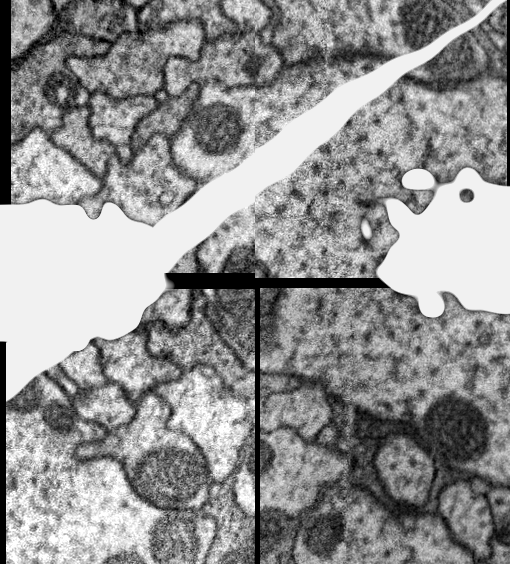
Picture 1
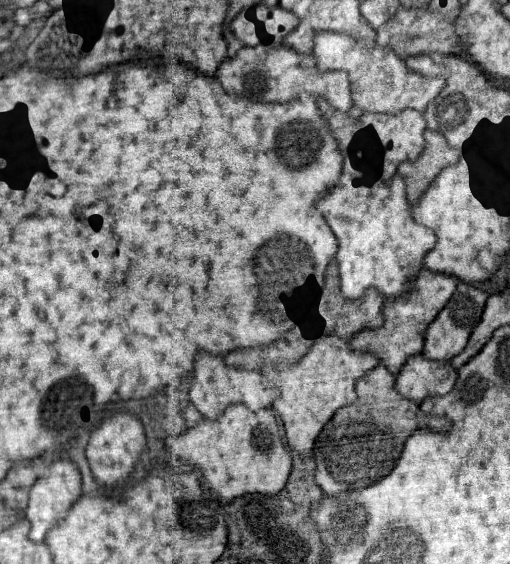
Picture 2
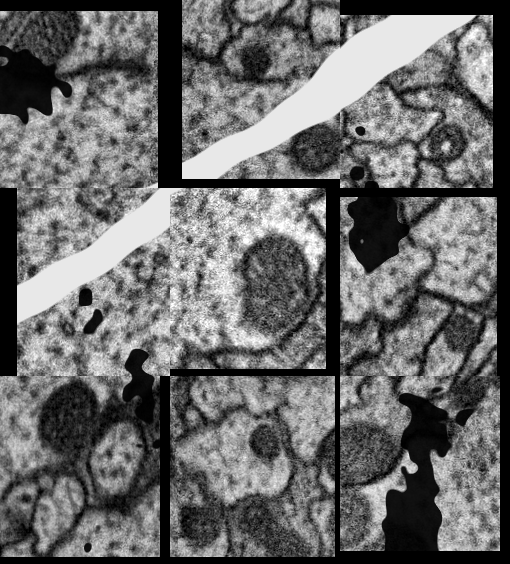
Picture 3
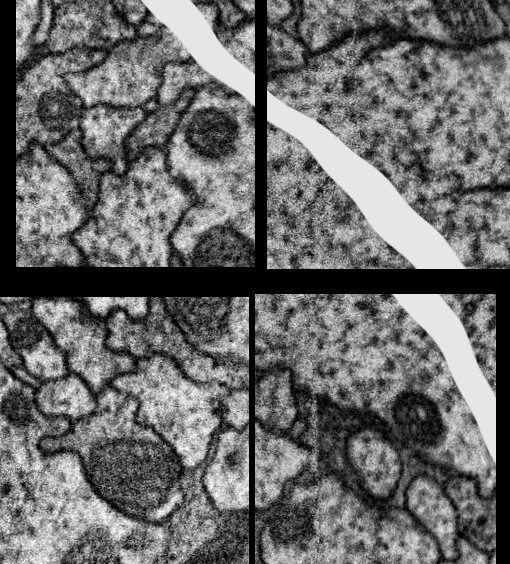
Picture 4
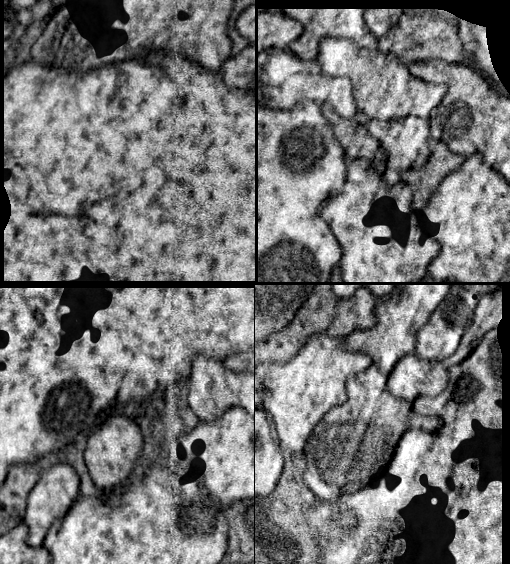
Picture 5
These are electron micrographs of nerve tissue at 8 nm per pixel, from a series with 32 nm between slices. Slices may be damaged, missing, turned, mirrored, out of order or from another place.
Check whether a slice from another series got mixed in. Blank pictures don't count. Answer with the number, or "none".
none

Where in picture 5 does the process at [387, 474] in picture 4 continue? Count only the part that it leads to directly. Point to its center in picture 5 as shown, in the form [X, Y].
[111, 454]

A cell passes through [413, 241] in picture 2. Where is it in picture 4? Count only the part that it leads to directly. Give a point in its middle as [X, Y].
[126, 241]

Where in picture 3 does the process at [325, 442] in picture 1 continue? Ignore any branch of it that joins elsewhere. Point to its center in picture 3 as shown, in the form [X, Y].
[192, 417]

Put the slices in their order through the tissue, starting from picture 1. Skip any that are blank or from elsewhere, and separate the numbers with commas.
1, 3, 2, 5, 4

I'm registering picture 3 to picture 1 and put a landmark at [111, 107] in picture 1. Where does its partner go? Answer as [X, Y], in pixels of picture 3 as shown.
[394, 157]

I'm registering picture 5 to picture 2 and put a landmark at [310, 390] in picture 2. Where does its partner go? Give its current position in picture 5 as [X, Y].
[301, 392]

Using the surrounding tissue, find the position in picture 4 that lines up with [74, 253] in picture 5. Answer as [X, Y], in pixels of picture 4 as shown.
[466, 227]

